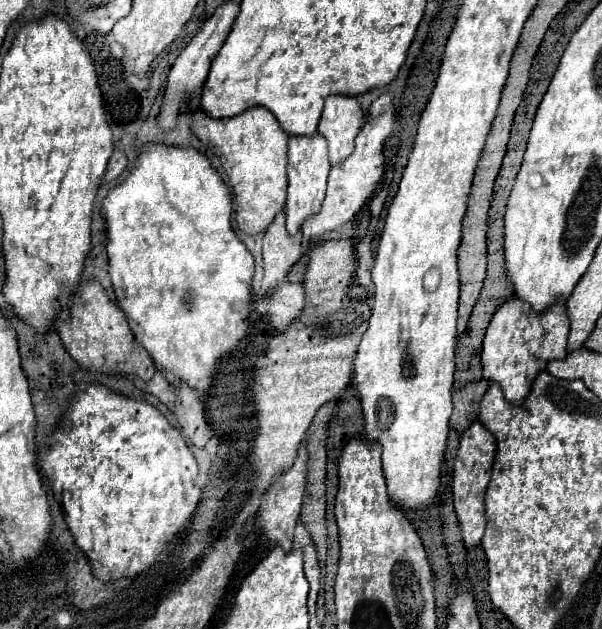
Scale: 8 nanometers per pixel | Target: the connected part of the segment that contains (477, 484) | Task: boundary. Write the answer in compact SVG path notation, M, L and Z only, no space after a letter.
M474 422L460 434L460 444L458 444L458 454L454 462L454 474L452 474L452 494L454 494L454 510L462 528L462 540L466 546L478 546L484 528L486 528L486 518L484 518L484 492L490 480L490 468L494 462L496 454L496 440L494 436L480 426L480 422Z

